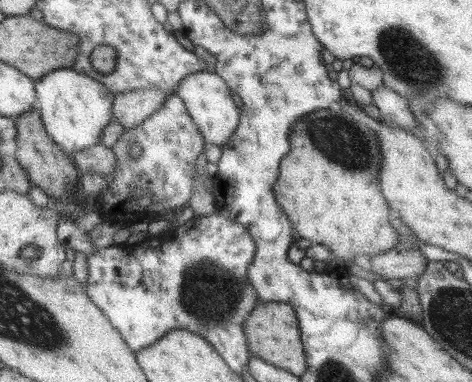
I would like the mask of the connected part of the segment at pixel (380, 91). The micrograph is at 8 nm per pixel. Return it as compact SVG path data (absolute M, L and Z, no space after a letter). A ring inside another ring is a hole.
M382 85L371 91L371 103L384 119L411 132L415 121L408 109L407 100L395 91Z

